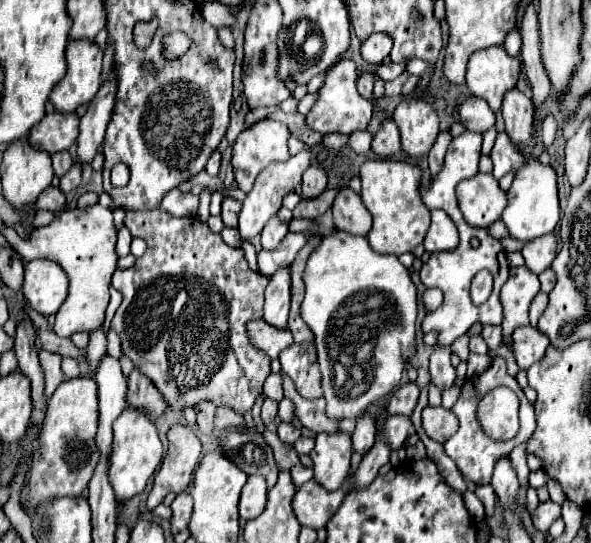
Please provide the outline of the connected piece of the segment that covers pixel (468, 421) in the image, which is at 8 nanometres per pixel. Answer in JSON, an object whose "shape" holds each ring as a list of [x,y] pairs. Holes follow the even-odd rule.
{"shape":[[[494,358],[490,368],[478,376],[472,376],[464,382],[462,390],[460,390],[460,396],[456,400],[456,404],[452,406],[452,412],[456,414],[458,418],[458,432],[444,444],[444,452],[456,462],[460,474],[464,478],[468,478],[470,482],[474,484],[490,484],[492,480],[492,470],[494,470],[494,464],[496,464],[496,458],[498,456],[504,456],[504,454],[510,454],[514,446],[518,444],[524,444],[532,434],[534,434],[534,428],[536,428],[536,420],[534,420],[534,408],[532,404],[526,400],[522,388],[518,386],[516,378],[512,378],[508,372],[506,372],[506,360],[504,358]],[[498,386],[508,386],[512,388],[518,398],[520,398],[520,430],[518,430],[518,436],[514,436],[512,440],[492,440],[488,438],[482,430],[480,430],[480,424],[476,424],[476,406],[480,402],[480,398],[484,398],[486,392],[490,392],[492,388],[498,388]]]}

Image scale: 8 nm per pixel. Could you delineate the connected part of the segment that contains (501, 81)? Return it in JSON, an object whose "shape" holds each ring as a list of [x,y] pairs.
{"shape":[[[494,46],[480,50],[472,56],[472,62],[468,62],[466,86],[474,96],[484,98],[488,106],[494,112],[498,112],[504,94],[512,86],[516,86],[518,74],[520,74],[518,58],[508,56],[502,46]]]}

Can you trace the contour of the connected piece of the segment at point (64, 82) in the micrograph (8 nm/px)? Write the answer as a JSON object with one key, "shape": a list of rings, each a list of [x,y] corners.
{"shape":[[[70,40],[68,42],[68,46],[66,46],[68,72],[50,92],[50,102],[56,106],[58,112],[74,112],[78,106],[88,104],[96,96],[96,92],[100,88],[102,56],[104,56],[104,52],[96,42],[88,42],[88,40]]]}

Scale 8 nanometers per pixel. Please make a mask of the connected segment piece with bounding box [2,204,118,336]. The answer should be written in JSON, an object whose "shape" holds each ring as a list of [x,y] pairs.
{"shape":[[[100,204],[92,206],[92,208],[86,208],[86,210],[64,210],[64,212],[58,212],[56,220],[44,228],[36,228],[28,240],[22,240],[14,228],[2,228],[2,234],[8,238],[8,242],[18,250],[18,254],[30,262],[34,258],[44,258],[44,260],[54,260],[62,266],[62,270],[66,272],[68,276],[68,282],[70,282],[70,288],[68,288],[68,298],[66,302],[62,304],[62,308],[58,310],[56,314],[56,324],[54,324],[54,332],[58,336],[72,336],[76,332],[92,332],[92,330],[98,330],[102,324],[104,324],[104,316],[106,316],[106,308],[108,308],[108,302],[110,302],[110,278],[116,270],[116,260],[118,260],[118,254],[114,250],[116,246],[116,232],[114,232],[114,226],[112,226],[112,212],[108,208],[102,208]]]}

